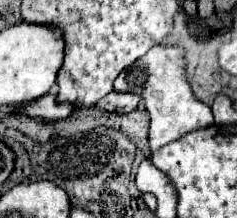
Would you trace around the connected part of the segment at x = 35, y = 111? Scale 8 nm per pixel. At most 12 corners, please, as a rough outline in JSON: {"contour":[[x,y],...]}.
{"contour":[[45,94],[25,106],[27,116],[49,120],[67,118],[75,106],[57,104],[55,94]]}

